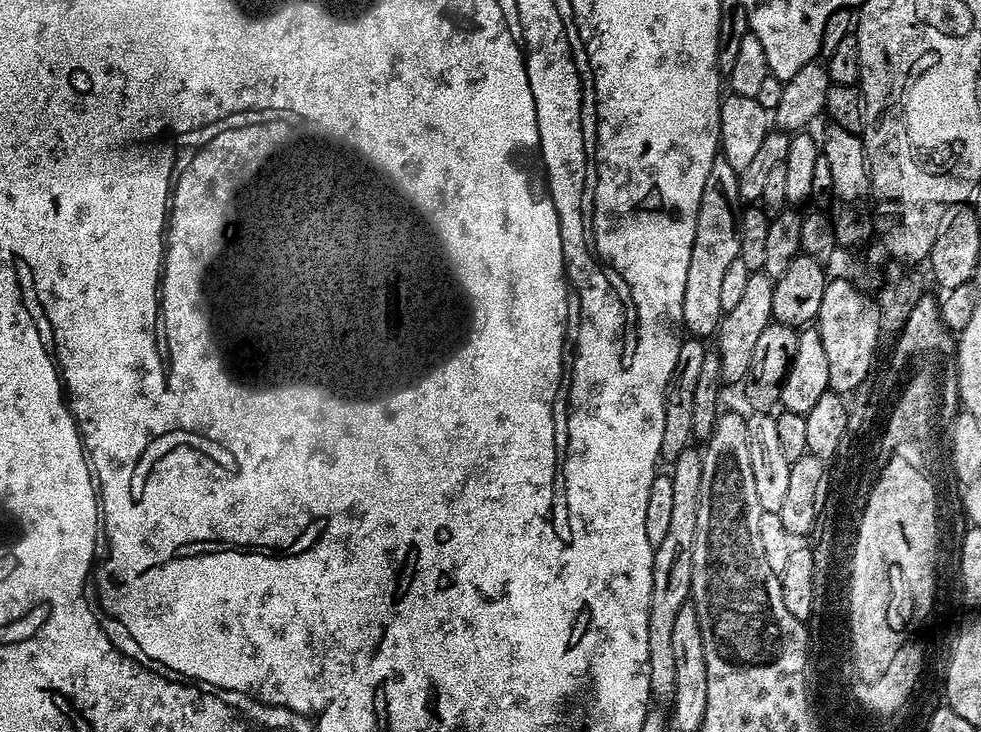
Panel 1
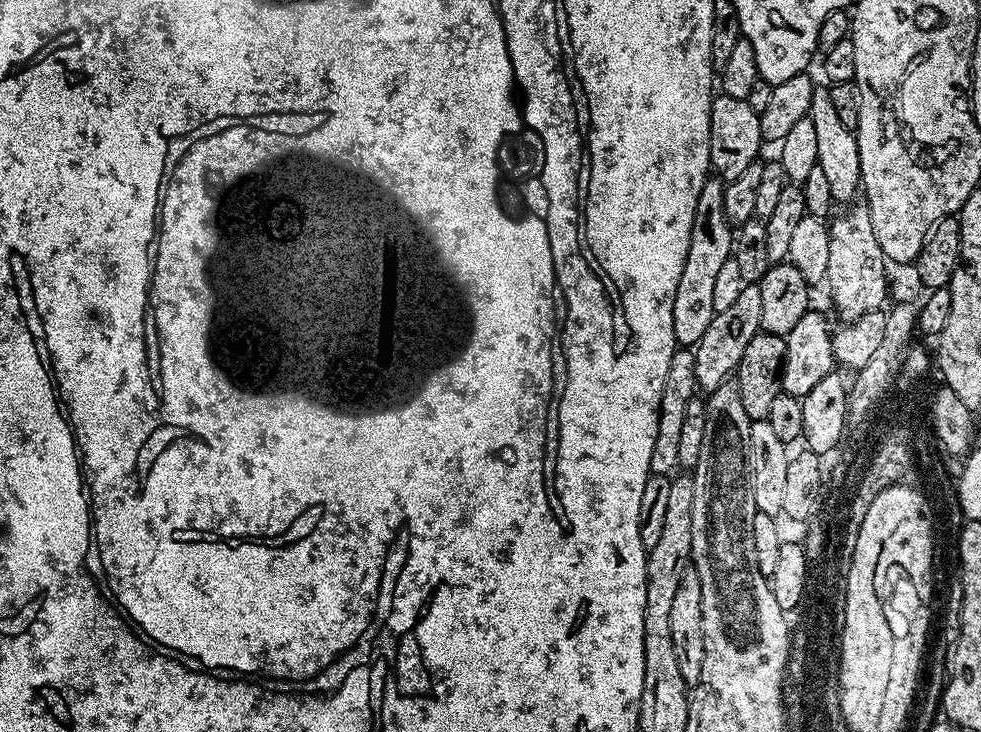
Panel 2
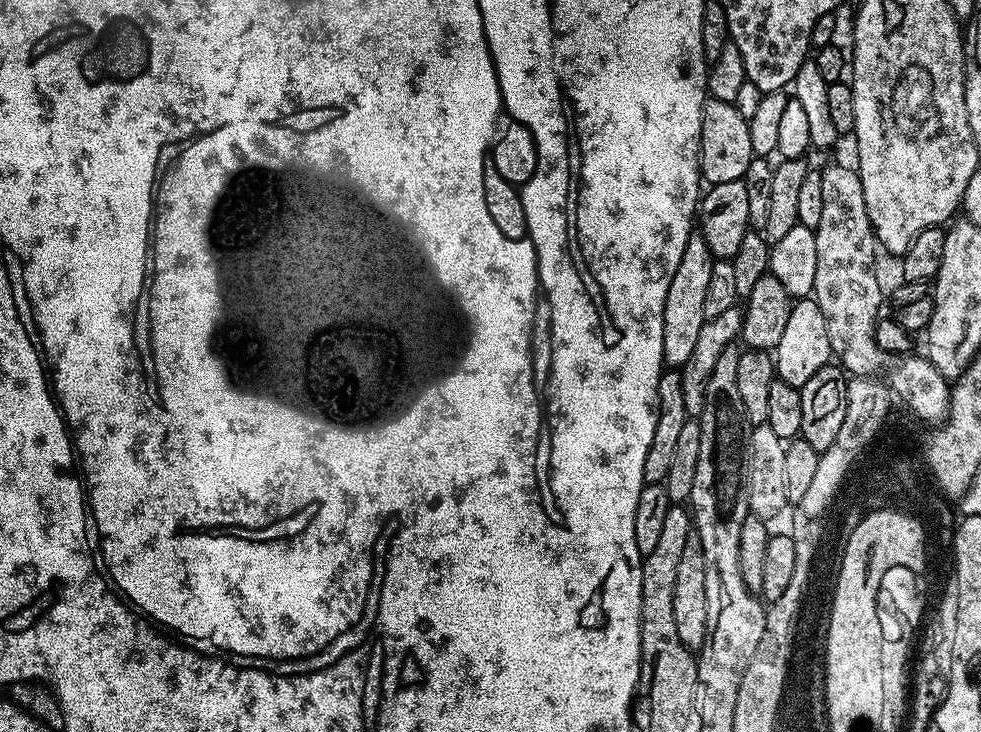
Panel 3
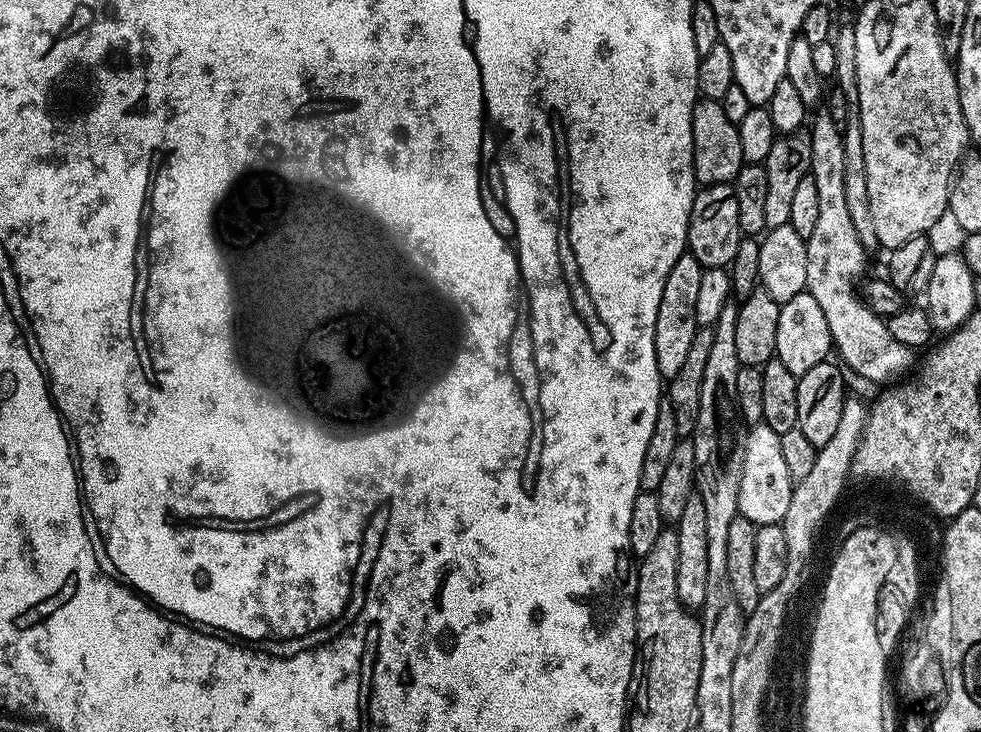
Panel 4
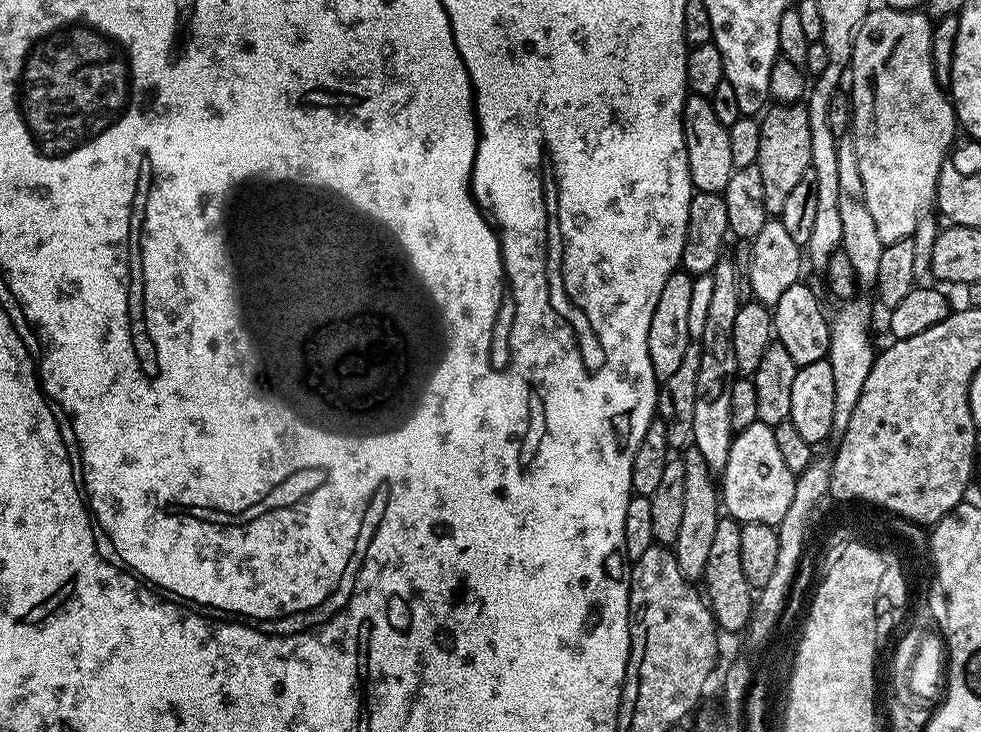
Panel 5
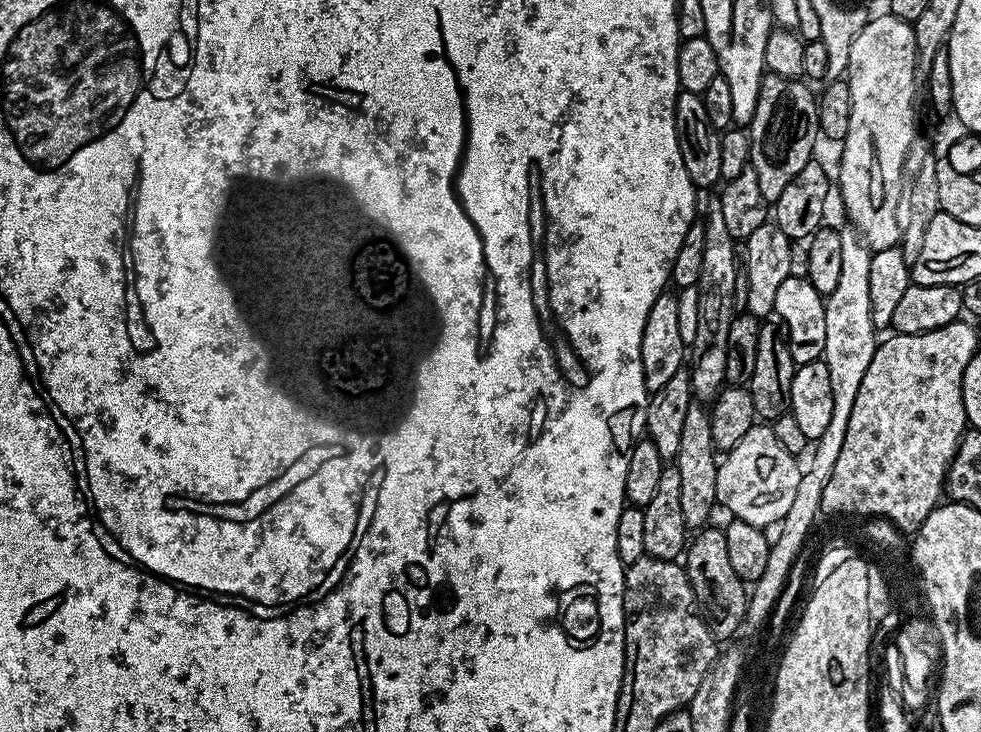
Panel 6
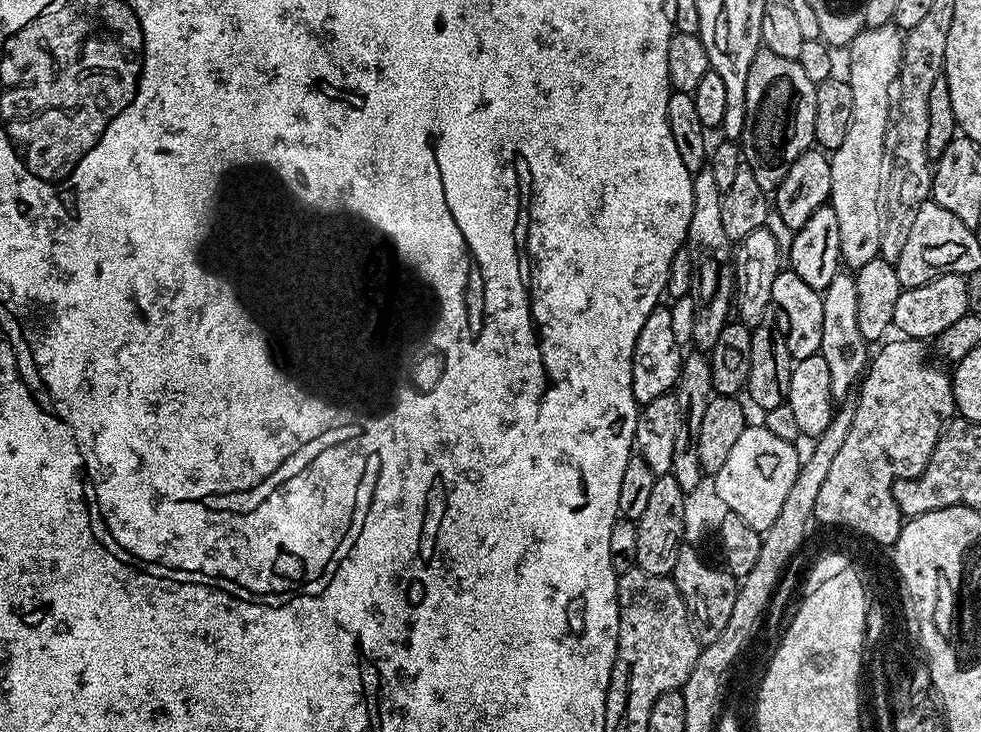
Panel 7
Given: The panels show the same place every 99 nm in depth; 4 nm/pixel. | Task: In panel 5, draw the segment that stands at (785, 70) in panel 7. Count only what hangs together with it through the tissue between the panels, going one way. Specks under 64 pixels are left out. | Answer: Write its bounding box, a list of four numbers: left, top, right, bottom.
[756,103,812,217]

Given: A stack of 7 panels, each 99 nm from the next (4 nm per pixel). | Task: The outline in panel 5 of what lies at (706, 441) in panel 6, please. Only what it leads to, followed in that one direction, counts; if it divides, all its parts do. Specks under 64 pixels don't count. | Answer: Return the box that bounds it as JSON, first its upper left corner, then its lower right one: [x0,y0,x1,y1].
[671,446,722,582]

